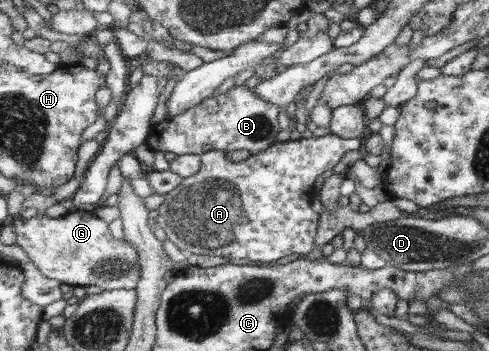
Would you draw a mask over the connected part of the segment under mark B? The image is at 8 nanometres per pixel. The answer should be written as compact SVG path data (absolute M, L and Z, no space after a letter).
M245 83L235 85L226 93L209 96L204 99L198 106L187 109L181 115L175 115L173 119L165 119L156 124L152 124L146 141L147 147L156 151L171 151L175 155L201 155L207 151L241 151L247 149L251 152L262 152L266 150L273 141L275 135L279 133L279 123L277 123L277 115L279 108L267 102L263 98L255 94L255 90L247 88Z

